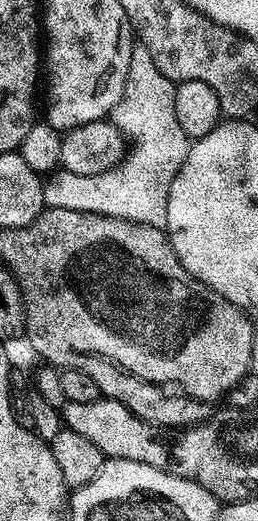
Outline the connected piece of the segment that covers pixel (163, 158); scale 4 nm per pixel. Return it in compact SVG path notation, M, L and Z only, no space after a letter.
M138 53L131 60L125 91L111 115L113 125L126 139L131 140L131 149L114 170L104 170L91 176L75 176L75 172L61 168L48 175L43 182L46 207L106 214L112 218L126 218L164 228L167 224L169 189L183 160L187 160L191 145L187 132L183 132L179 125L179 116L175 116L176 91L175 83L155 68L148 54Z

